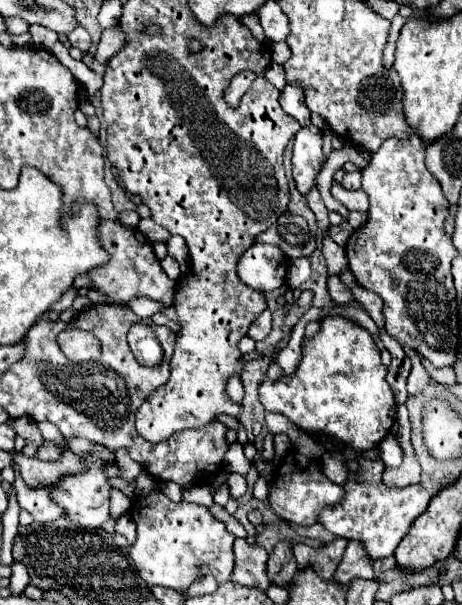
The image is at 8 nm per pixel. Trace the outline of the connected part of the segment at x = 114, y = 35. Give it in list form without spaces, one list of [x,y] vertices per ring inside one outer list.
[[[115,25],[111,29],[105,29],[103,35],[101,35],[101,41],[97,45],[95,59],[105,65],[121,47],[123,47],[123,33],[119,31],[119,27]]]

